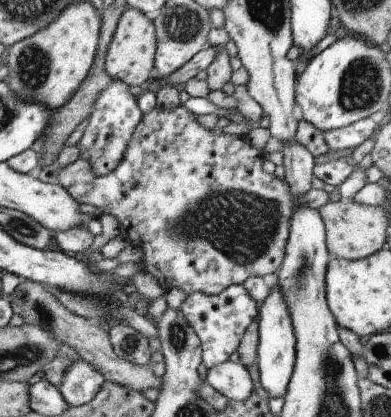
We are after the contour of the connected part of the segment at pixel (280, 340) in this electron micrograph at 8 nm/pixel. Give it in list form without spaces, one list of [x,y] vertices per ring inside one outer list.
[[[269,275],[267,280],[271,291],[258,304],[259,311],[257,311],[256,365],[259,372],[259,385],[263,387],[267,398],[284,397],[295,361],[295,335],[289,311],[285,307],[285,299],[281,297],[281,291],[275,287],[274,275]]]

